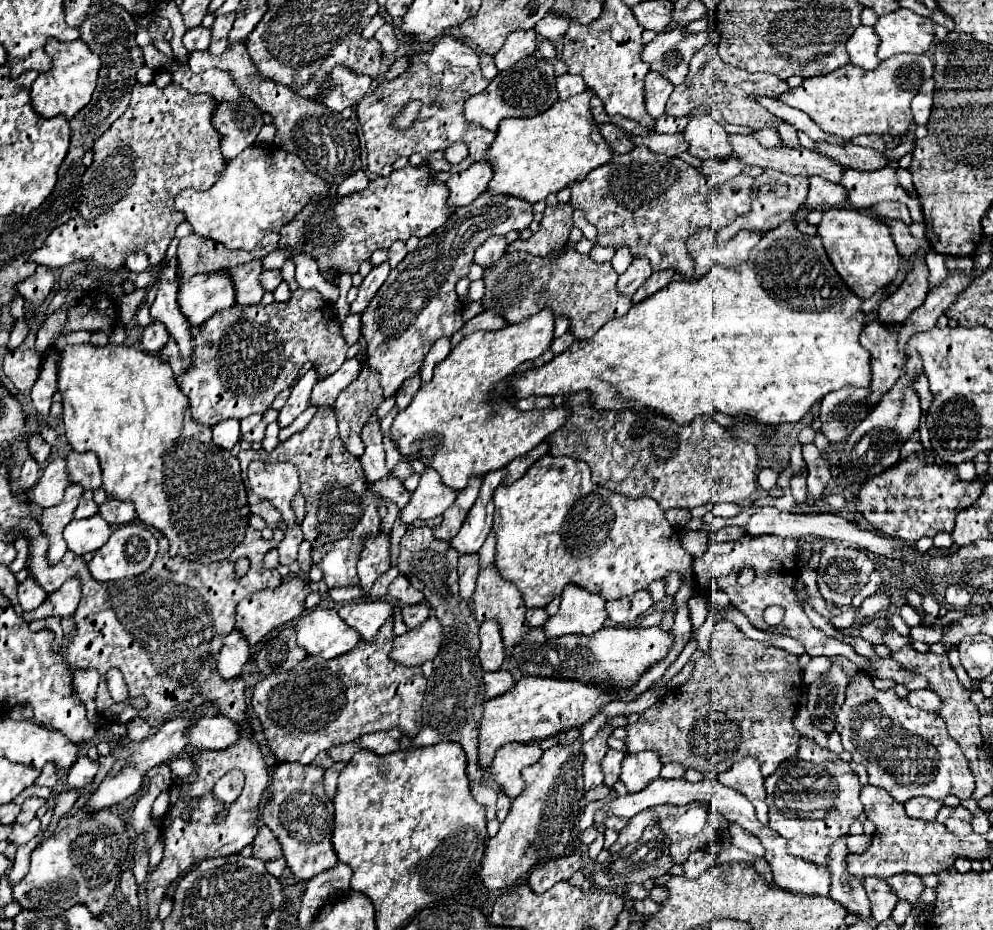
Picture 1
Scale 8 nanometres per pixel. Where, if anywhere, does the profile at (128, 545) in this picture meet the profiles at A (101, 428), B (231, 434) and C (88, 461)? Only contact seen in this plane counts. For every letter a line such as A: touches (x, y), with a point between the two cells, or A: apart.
A: touches (142, 522)
B: apart
C: apart

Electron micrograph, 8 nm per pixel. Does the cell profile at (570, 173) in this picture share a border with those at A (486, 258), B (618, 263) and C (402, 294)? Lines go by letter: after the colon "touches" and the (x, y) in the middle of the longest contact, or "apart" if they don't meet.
A: apart
B: apart
C: touches (510, 195)

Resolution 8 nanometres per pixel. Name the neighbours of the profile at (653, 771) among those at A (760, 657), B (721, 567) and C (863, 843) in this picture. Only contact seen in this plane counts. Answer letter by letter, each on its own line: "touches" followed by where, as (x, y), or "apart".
A: touches (653, 752)
B: apart
C: apart

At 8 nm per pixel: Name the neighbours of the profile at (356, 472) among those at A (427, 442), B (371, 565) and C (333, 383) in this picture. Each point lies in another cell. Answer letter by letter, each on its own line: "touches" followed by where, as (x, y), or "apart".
A: apart
B: touches (360, 556)
C: touches (325, 405)

